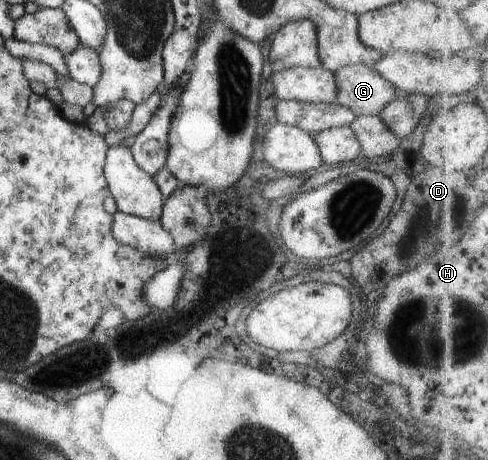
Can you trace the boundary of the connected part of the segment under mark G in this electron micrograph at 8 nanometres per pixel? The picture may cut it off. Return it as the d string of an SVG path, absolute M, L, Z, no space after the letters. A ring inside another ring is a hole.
M364 65L342 66L333 74L336 84L335 105L343 106L356 115L377 115L384 104L399 95L398 89Z

